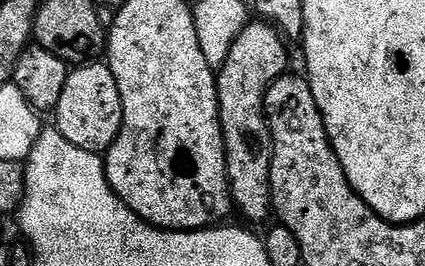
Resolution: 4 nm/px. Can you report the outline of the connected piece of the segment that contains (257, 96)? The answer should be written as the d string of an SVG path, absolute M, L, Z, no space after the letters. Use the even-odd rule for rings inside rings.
M249 22L242 34L238 34L216 78L220 125L228 167L228 189L232 192L235 211L241 212L249 220L249 225L262 223L274 212L270 187L272 130L268 127L264 99L270 85L289 71L289 45L277 28L267 22L259 23Z

